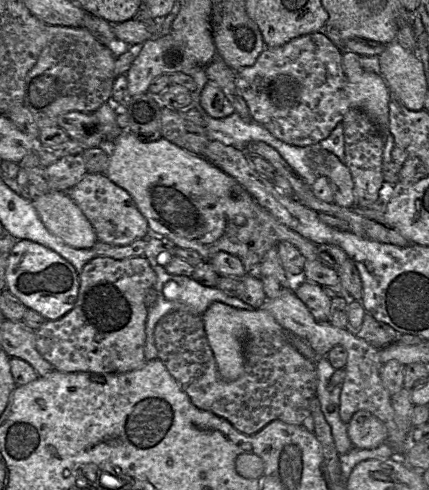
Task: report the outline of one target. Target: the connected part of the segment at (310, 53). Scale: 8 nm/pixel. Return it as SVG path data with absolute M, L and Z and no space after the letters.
M318 32L294 38L282 46L265 47L253 65L236 72L236 86L248 106L252 120L265 127L277 139L294 146L317 146L338 123L342 123L351 108L346 94L342 53Z

